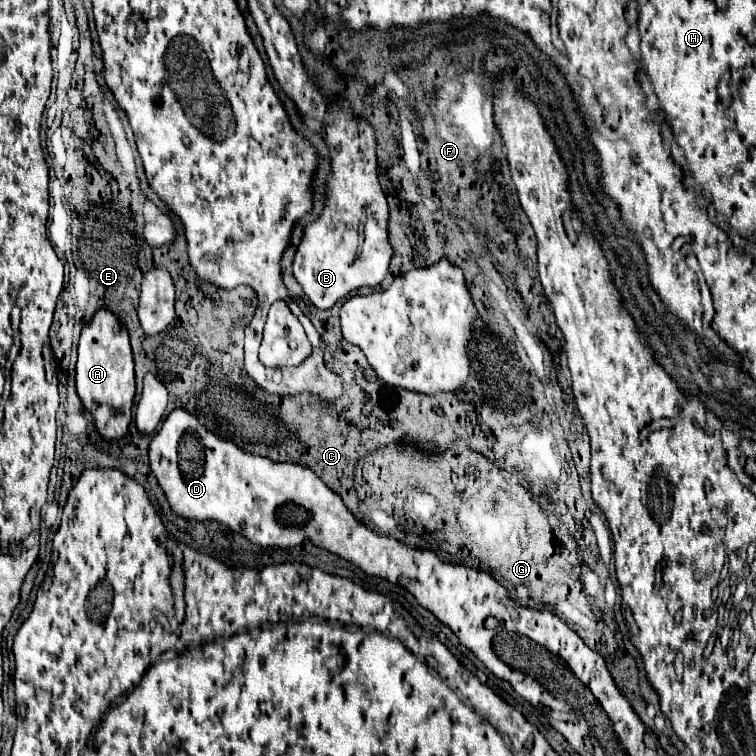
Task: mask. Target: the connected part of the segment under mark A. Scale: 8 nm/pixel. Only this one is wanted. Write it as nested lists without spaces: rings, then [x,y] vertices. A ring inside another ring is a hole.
[[[100,310],[90,324],[84,326],[78,344],[76,390],[82,406],[94,418],[96,432],[108,442],[120,442],[128,436],[132,422],[132,406],[136,394],[134,362],[126,328],[108,310]]]

